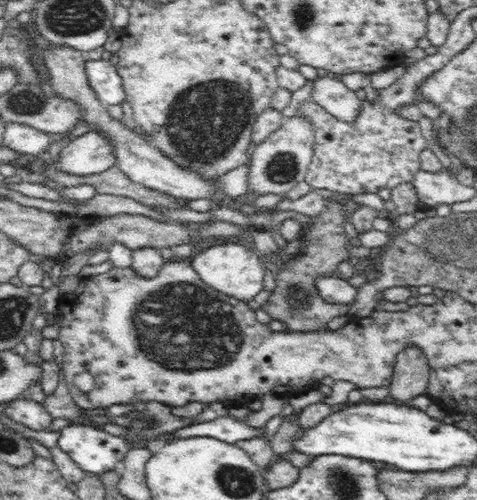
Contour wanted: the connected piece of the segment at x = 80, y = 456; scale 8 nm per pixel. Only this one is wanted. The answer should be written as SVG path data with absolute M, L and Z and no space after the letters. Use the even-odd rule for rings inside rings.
M67 424L58 430L57 446L86 472L104 474L118 469L133 442L88 424Z

